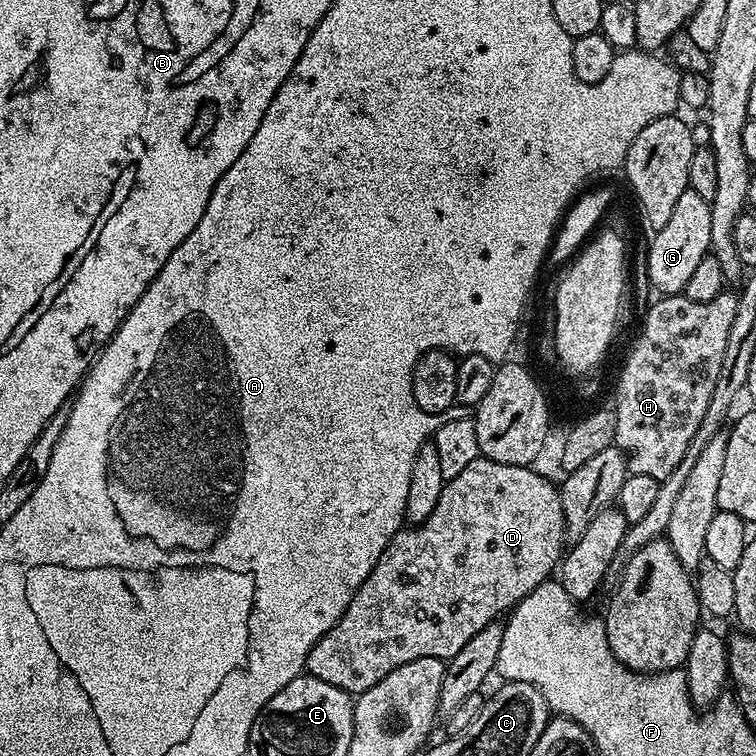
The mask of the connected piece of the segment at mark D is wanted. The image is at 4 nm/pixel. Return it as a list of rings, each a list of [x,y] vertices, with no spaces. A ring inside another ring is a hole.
[[[479,458],[472,461],[462,474],[447,481],[442,490],[442,498],[438,498],[438,506],[434,506],[434,514],[430,514],[426,522],[405,527],[396,533],[384,553],[378,558],[374,570],[370,570],[366,582],[362,582],[362,586],[354,594],[350,606],[346,606],[340,621],[310,650],[306,665],[307,675],[322,678],[322,682],[330,682],[330,686],[338,686],[343,692],[359,694],[370,690],[370,686],[382,682],[382,678],[386,678],[390,670],[398,670],[398,666],[406,666],[406,662],[414,662],[414,658],[438,658],[447,662],[451,656],[458,654],[458,650],[462,650],[462,646],[466,646],[466,642],[470,642],[470,638],[474,638],[474,634],[478,634],[478,630],[511,613],[516,604],[522,602],[522,598],[526,598],[526,594],[530,594],[537,586],[549,579],[557,571],[562,553],[566,548],[564,515],[559,487],[555,483],[552,485],[546,477],[539,476],[534,469],[535,467],[532,466],[503,464]]]

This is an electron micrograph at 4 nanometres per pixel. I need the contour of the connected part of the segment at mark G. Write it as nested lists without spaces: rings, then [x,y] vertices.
[[[689,187],[678,197],[678,203],[670,213],[670,222],[666,222],[666,226],[662,226],[662,230],[658,230],[649,239],[652,241],[648,244],[648,280],[657,288],[657,293],[683,293],[686,282],[690,282],[698,262],[702,262],[702,258],[709,255],[712,246],[711,217],[711,203],[702,198],[702,194],[694,194],[694,190]]]

